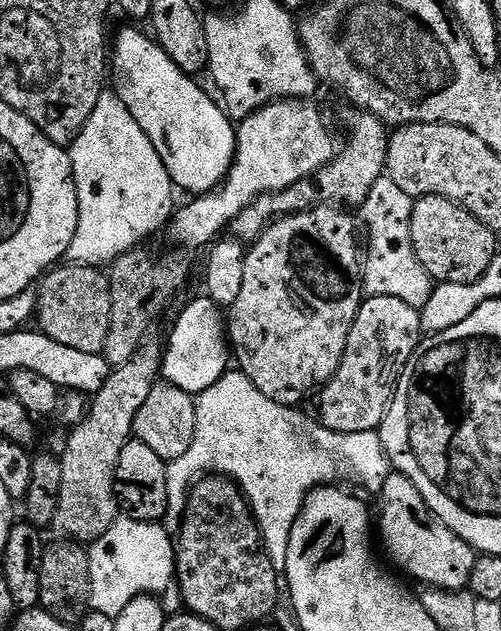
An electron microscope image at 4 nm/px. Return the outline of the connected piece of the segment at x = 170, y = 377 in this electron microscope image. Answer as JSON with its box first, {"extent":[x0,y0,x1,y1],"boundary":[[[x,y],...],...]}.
{"extent":[162,295,230,395],"boundary":[[[207,295],[190,302],[182,311],[166,344],[162,361],[165,382],[176,385],[193,395],[211,388],[226,372],[230,364],[228,325],[223,308]]]}

